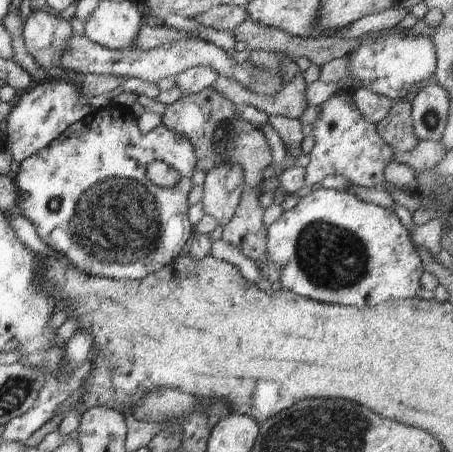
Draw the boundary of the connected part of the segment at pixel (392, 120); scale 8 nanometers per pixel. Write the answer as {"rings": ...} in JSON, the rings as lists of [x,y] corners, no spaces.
{"rings":[[[407,100],[392,104],[389,114],[376,127],[379,136],[395,152],[409,152],[420,143],[412,125],[412,104]]]}

